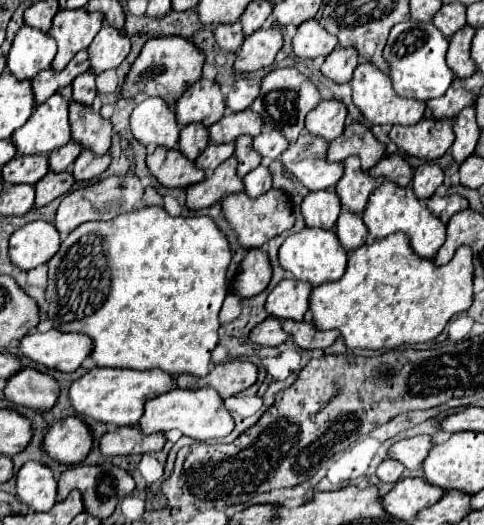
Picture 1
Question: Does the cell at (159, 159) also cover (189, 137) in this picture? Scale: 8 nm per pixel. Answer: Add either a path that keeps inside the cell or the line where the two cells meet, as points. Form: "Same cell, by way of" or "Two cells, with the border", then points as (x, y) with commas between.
Two cells, with the border (177, 147), (178, 150), (181, 153), (183, 153), (183, 155), (187, 157), (188, 160), (194, 162)

